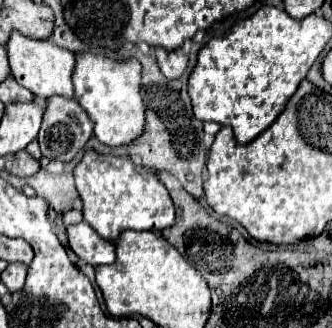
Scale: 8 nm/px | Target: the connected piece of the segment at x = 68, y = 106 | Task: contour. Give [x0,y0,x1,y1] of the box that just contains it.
[39,97,93,161]

